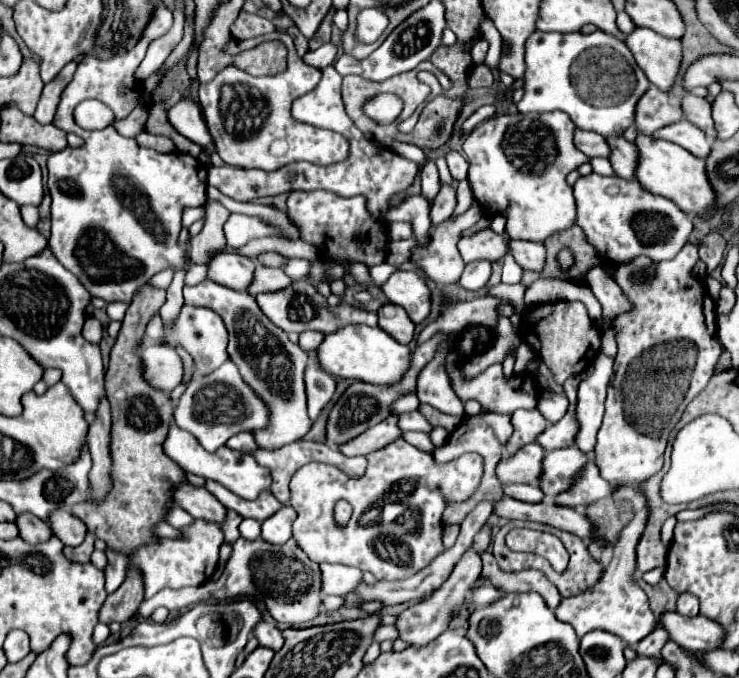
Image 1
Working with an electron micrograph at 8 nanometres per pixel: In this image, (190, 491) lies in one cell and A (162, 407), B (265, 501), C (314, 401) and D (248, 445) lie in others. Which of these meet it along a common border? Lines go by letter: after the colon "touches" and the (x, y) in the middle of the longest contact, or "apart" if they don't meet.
A: touches (172, 488)
B: touches (215, 497)
C: apart
D: apart

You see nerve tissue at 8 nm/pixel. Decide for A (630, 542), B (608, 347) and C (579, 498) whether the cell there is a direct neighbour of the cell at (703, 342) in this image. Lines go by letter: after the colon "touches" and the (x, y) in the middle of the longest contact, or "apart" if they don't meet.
A: touches (617, 538)
B: touches (614, 341)
C: touches (605, 480)

